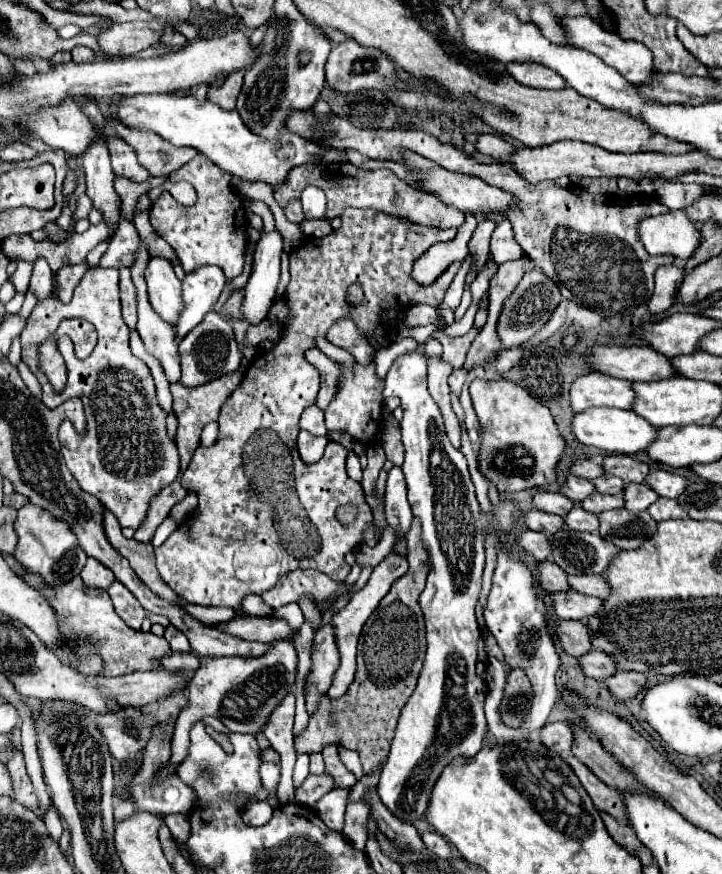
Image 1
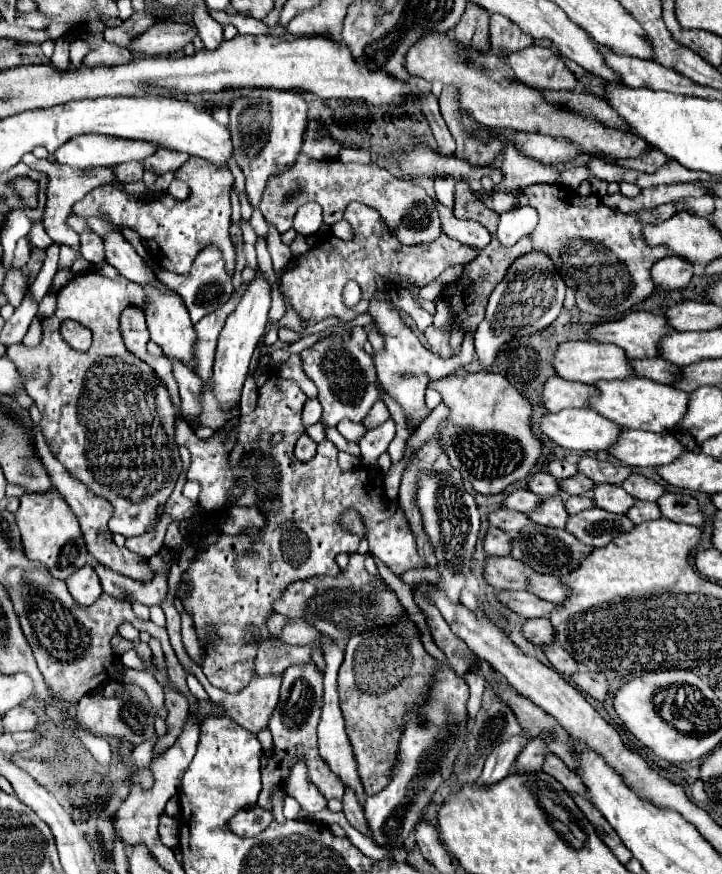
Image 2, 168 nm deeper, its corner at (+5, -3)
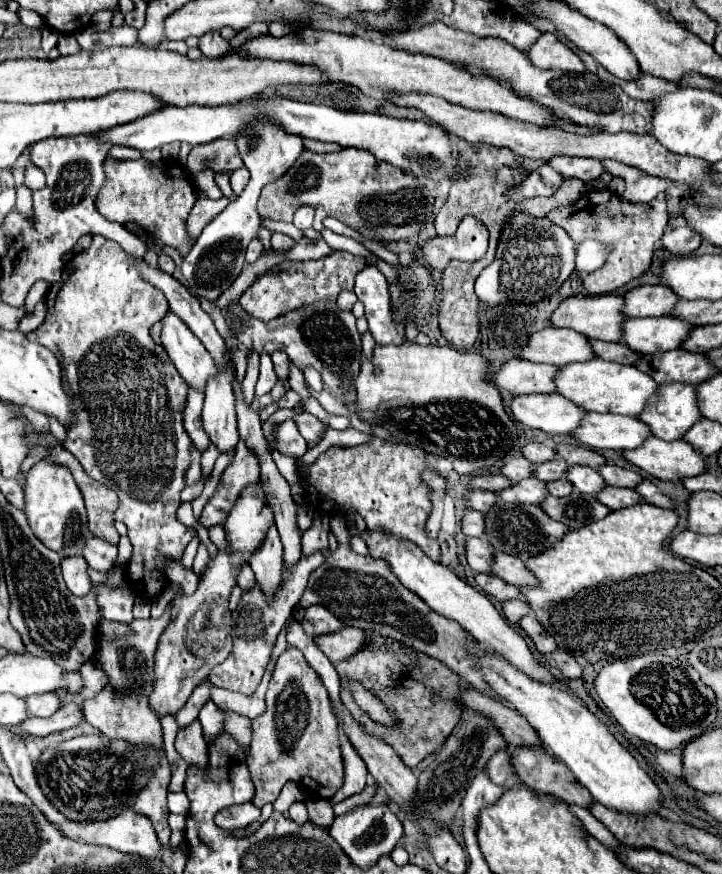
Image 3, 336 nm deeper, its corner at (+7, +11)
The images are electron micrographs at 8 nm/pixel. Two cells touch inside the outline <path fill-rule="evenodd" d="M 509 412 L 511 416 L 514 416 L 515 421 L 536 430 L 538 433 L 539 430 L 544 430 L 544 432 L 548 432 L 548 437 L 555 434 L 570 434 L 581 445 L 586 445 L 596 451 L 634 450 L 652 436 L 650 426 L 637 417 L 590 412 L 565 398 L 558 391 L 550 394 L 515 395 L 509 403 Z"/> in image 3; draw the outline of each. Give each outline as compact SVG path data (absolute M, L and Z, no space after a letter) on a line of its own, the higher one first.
M559 392L515 395L509 412L518 423L530 429L544 430L548 437L575 432L588 415L588 410L565 398Z
M588 411L573 438L598 450L634 450L652 436L652 429L637 417Z

